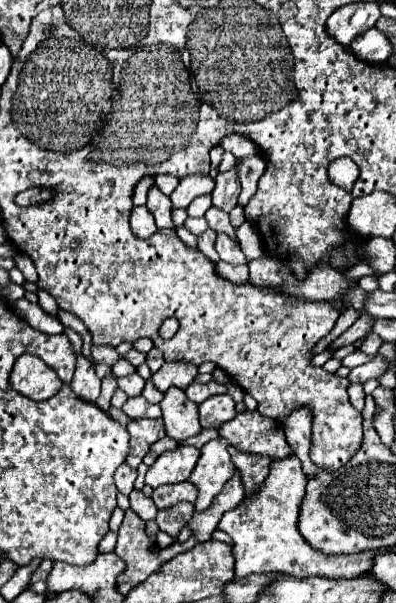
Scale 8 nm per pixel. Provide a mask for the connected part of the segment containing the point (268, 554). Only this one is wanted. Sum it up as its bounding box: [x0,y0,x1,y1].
[218,456,378,578]

